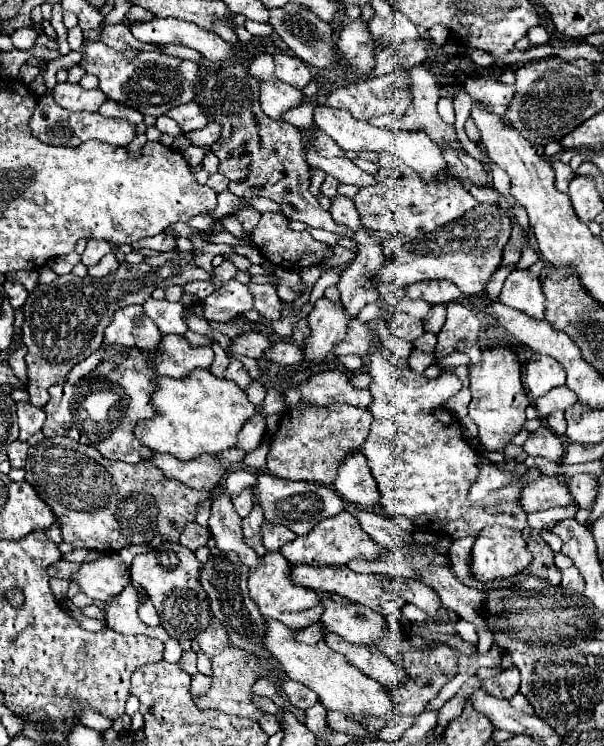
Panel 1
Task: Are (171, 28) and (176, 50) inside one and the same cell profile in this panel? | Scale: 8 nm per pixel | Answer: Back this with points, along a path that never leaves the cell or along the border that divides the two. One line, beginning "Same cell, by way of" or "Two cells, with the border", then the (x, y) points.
Two cells, with the border (159, 46), (170, 44), (184, 45), (198, 51), (198, 54), (201, 54), (204, 60)

